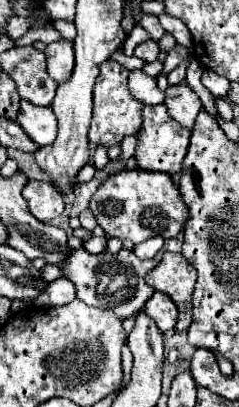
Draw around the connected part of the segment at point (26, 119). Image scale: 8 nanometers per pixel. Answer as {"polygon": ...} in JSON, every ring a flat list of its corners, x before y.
{"polygon":[[26,99,20,101,18,123,30,135,30,139,36,141,40,147,50,145,54,141,54,137,56,137,56,131,58,131,58,121,56,121,52,109,32,105]]}

